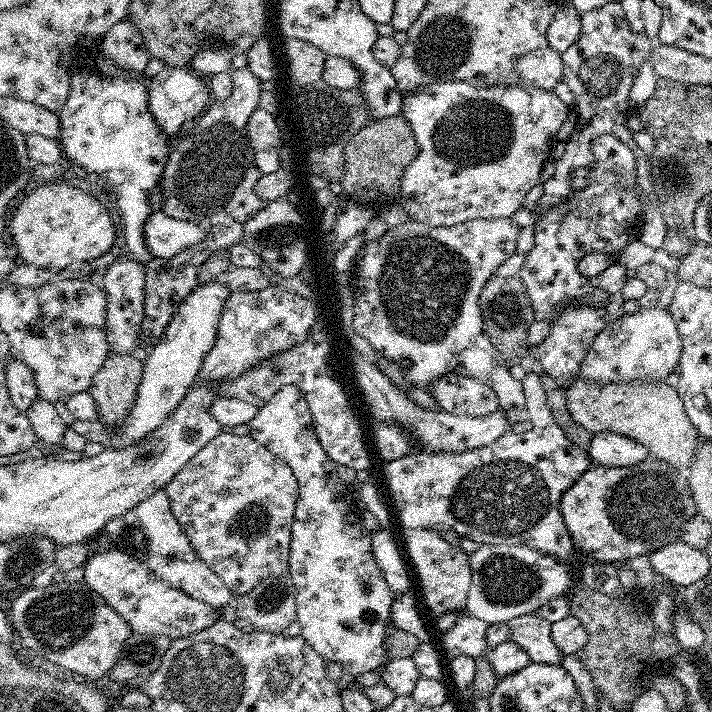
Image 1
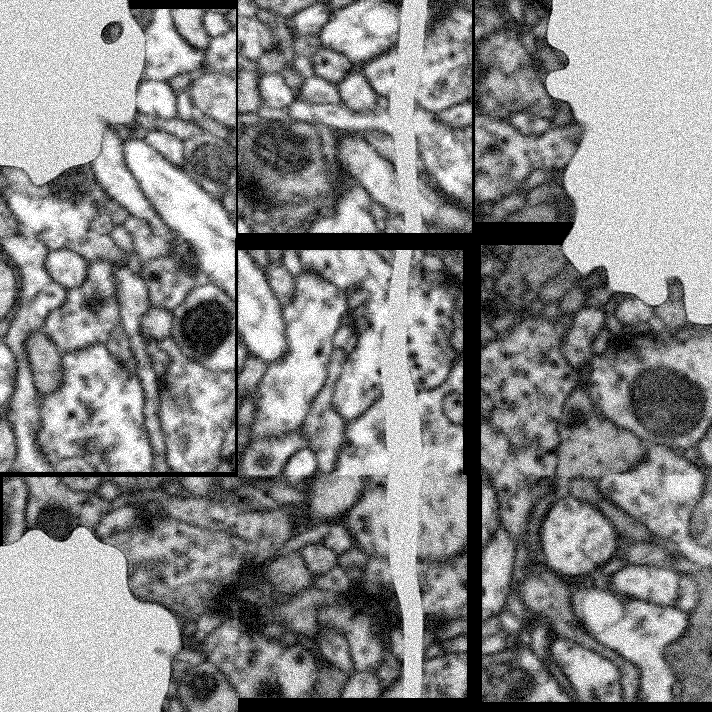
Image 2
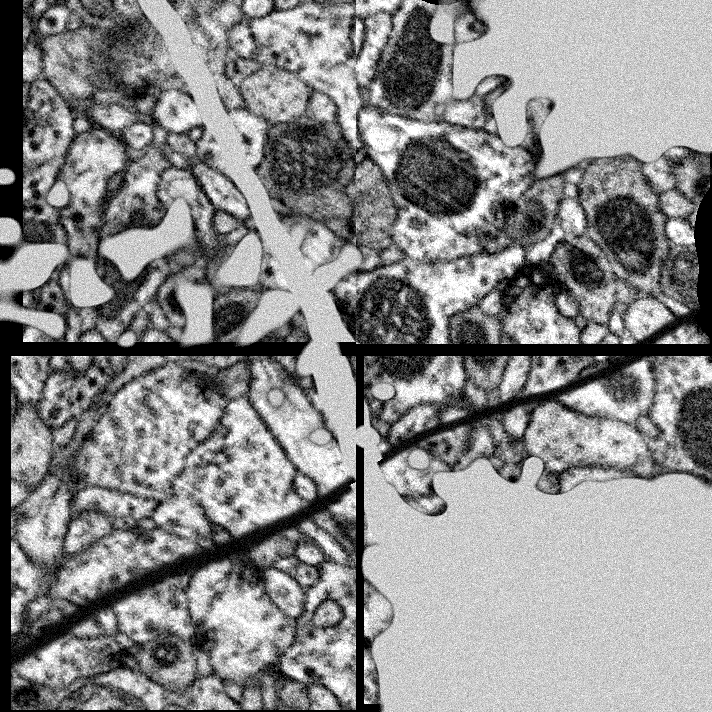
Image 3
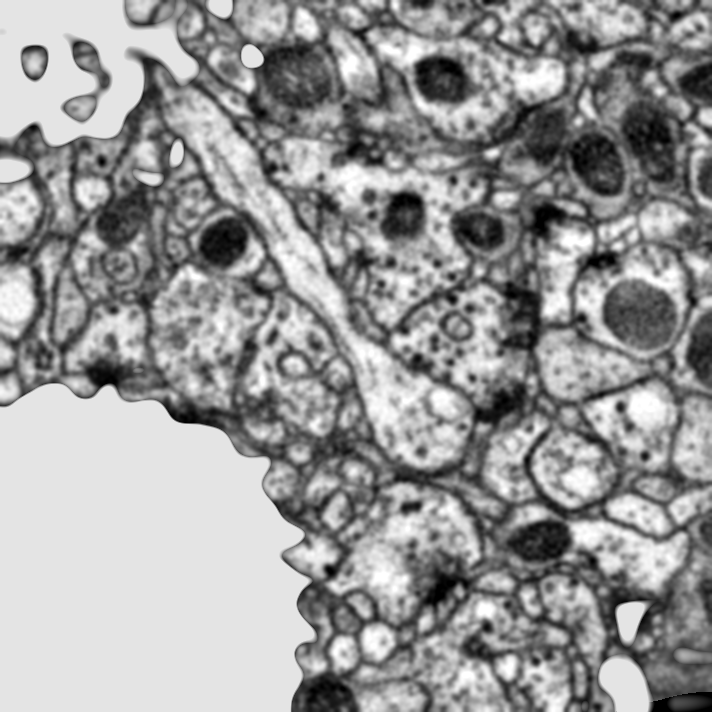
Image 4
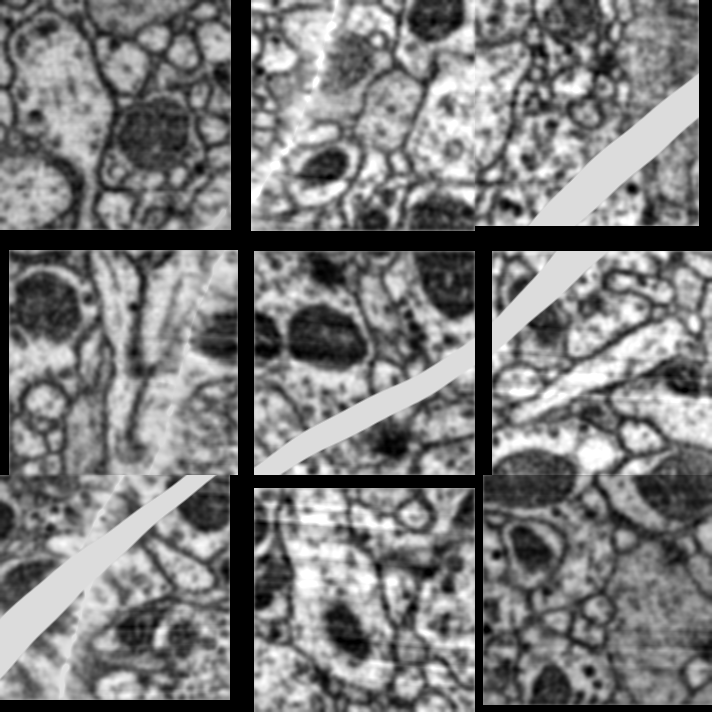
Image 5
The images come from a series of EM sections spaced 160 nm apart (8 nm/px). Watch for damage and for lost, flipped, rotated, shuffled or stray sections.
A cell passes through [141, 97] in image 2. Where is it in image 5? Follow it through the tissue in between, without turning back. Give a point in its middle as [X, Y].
[221, 45]

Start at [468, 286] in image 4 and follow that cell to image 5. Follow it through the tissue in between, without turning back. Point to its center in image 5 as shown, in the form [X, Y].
[521, 383]

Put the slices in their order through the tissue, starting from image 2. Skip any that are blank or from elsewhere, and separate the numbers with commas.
2, 4, 3, 1, 5

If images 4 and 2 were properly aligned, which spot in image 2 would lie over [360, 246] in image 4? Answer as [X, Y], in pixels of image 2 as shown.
[341, 336]

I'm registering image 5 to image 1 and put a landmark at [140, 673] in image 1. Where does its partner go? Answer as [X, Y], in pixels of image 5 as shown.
[123, 652]

